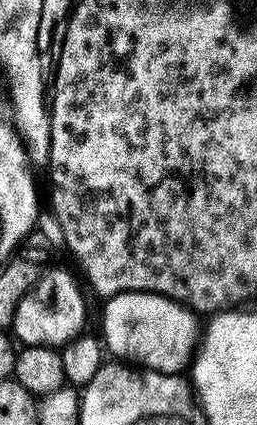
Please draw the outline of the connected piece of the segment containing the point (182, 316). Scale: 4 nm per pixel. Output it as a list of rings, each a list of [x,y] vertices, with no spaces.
[[[133,290],[132,292],[128,292],[127,294],[118,294],[115,298],[105,299],[104,305],[106,307],[102,310],[102,334],[106,337],[106,344],[104,340],[104,346],[107,350],[110,349],[115,359],[125,360],[130,364],[137,364],[139,367],[148,369],[148,370],[159,370],[161,374],[178,374],[182,372],[182,369],[189,367],[191,365],[192,359],[196,354],[196,347],[200,342],[200,322],[198,326],[198,322],[196,319],[195,311],[185,307],[181,302],[173,302],[171,298],[164,297],[163,294],[143,294],[141,290]]]

